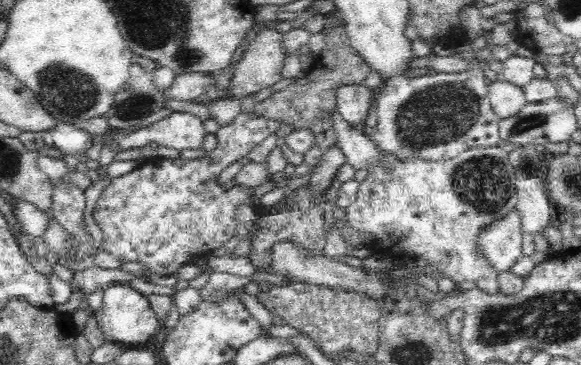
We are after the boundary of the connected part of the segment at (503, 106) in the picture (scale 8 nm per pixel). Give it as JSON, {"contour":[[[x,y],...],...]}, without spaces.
{"contour":[[[499,78],[488,86],[488,98],[499,119],[511,117],[528,103],[524,89]]]}

